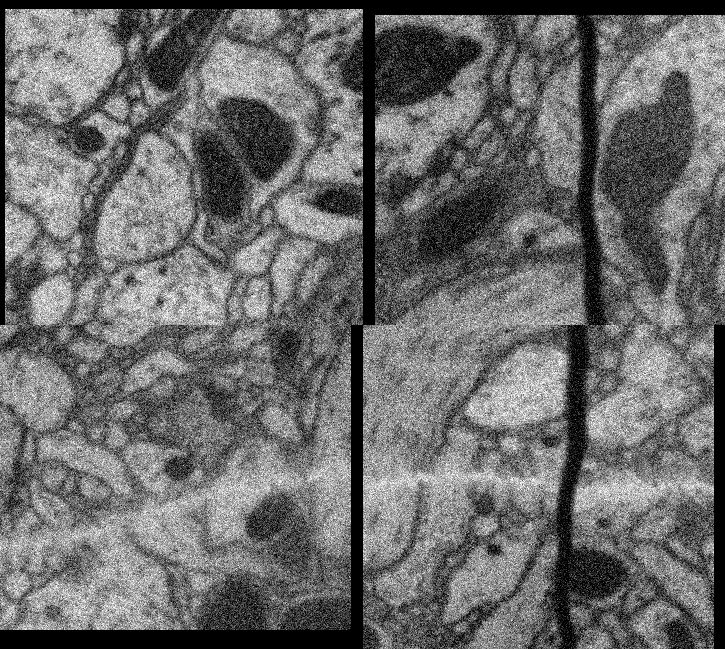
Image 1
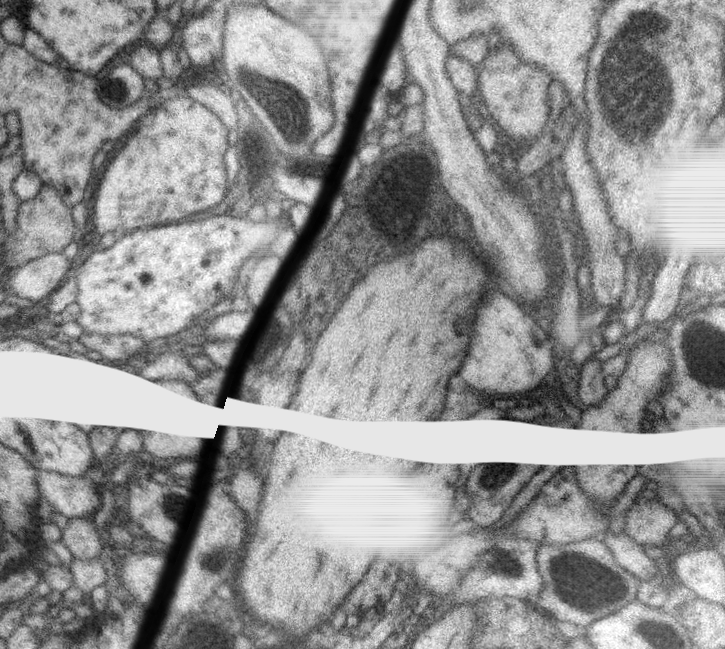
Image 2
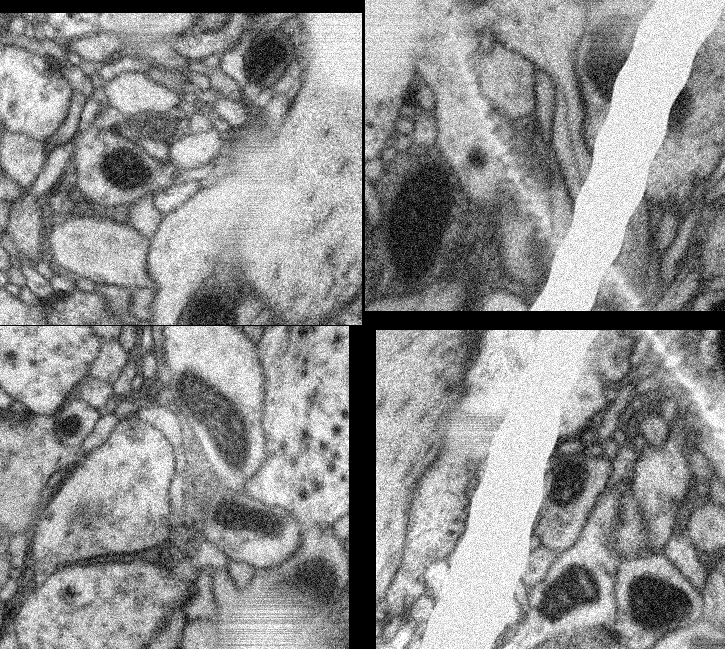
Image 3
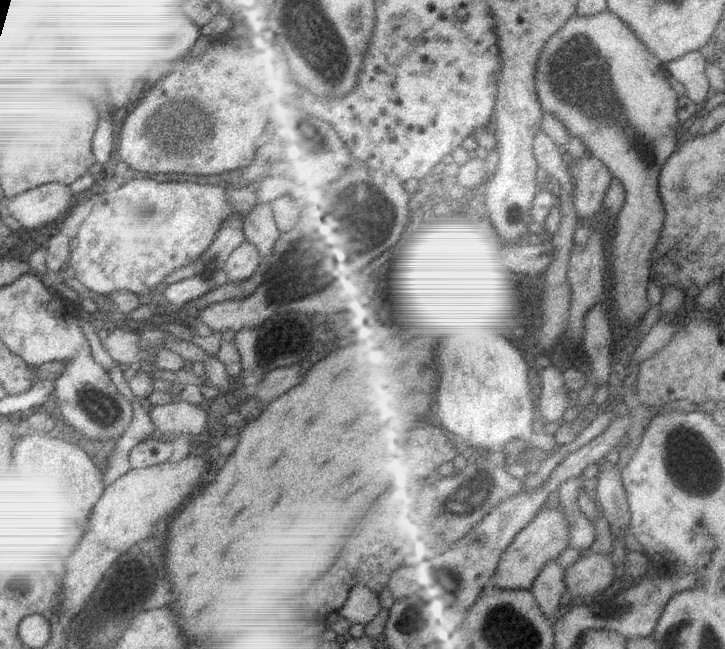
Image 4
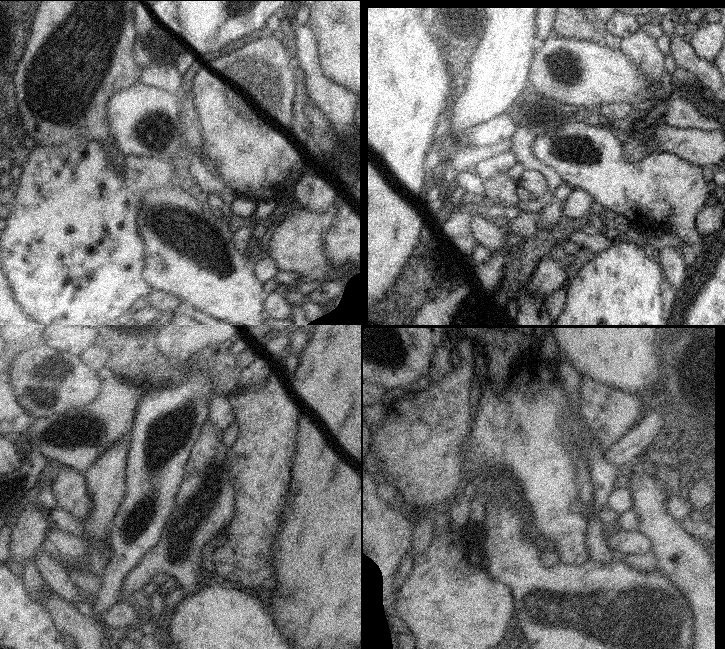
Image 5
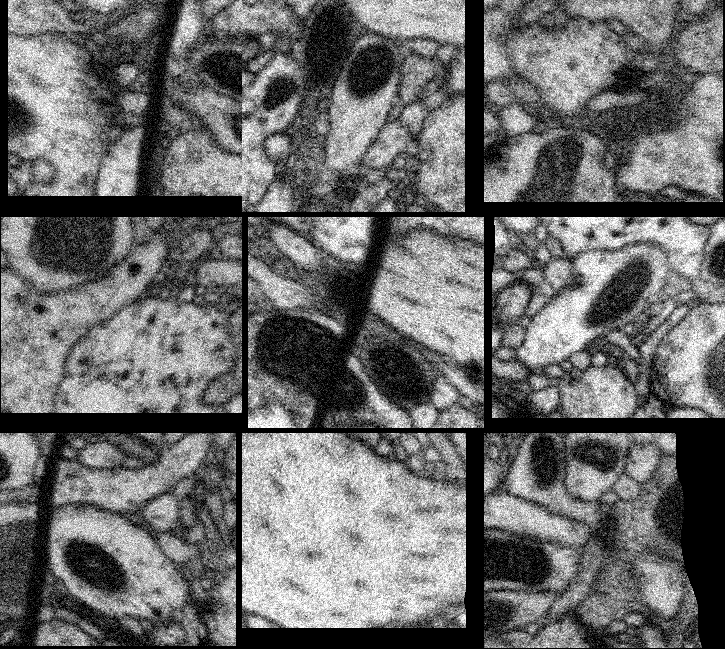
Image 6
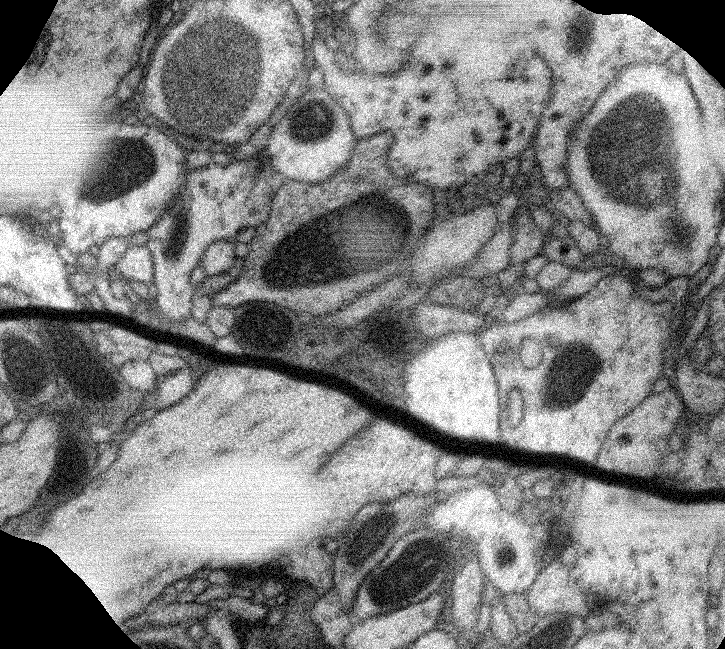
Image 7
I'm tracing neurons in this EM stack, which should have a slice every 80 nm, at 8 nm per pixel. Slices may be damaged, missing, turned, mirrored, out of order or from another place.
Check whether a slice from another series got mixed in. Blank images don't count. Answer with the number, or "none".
none

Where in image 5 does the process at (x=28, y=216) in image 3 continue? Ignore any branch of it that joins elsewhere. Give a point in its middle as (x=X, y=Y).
(x=642, y=48)

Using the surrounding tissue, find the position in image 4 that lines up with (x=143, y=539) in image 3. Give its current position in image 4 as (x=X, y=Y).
(x=224, y=163)

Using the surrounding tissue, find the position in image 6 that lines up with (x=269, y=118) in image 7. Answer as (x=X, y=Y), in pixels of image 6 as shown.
(x=9, y=501)

